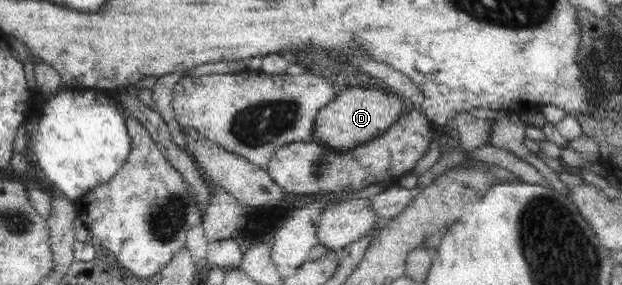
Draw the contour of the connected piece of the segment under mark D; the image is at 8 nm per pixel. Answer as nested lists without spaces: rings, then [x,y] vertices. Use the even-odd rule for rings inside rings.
[[[346,90],[335,97],[328,106],[316,113],[312,133],[313,140],[333,152],[348,152],[364,147],[365,143],[383,136],[402,116],[402,100],[392,90],[387,92],[368,90]]]

